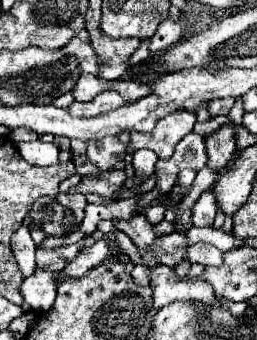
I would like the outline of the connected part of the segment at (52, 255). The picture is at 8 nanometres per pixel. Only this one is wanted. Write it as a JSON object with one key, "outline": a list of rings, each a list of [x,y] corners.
{"outline":[[[72,244],[68,248],[59,248],[58,250],[44,250],[38,247],[35,253],[36,269],[44,267],[58,273],[78,252],[80,252],[78,244]]]}

